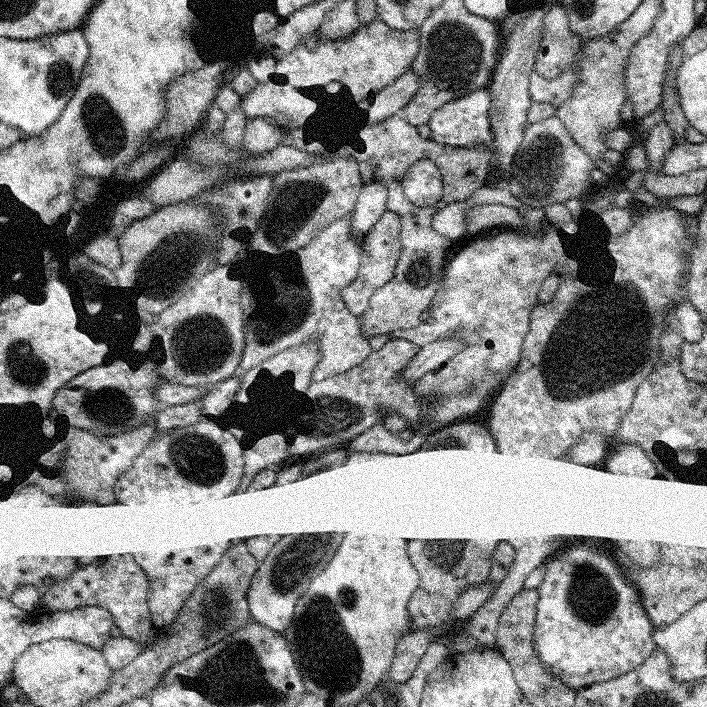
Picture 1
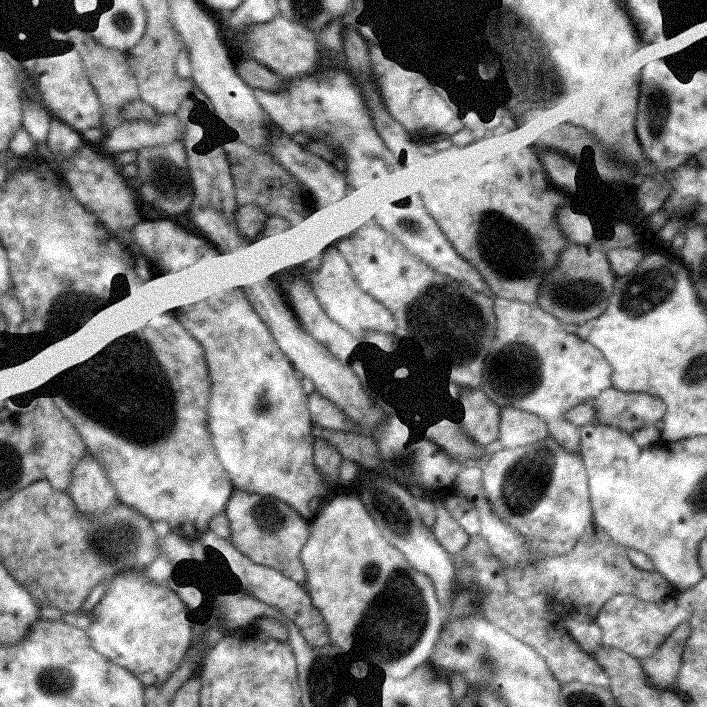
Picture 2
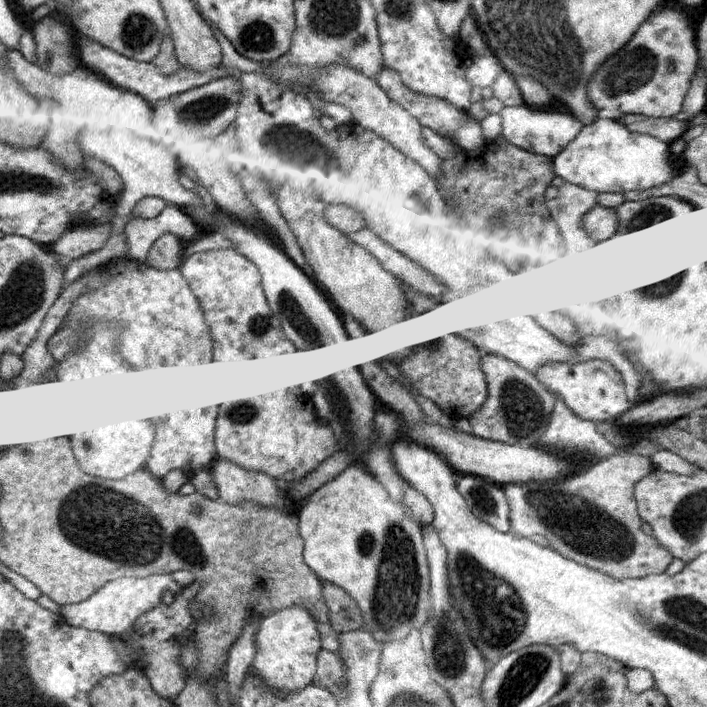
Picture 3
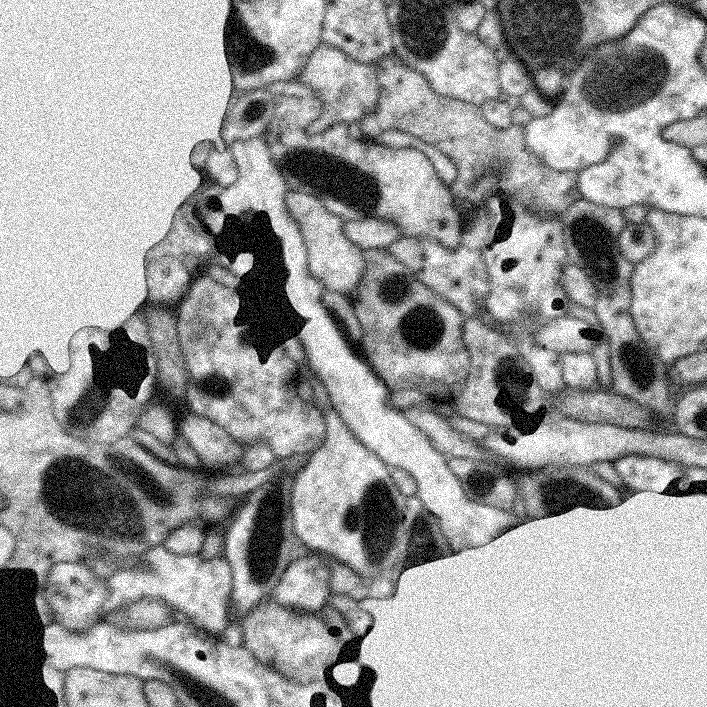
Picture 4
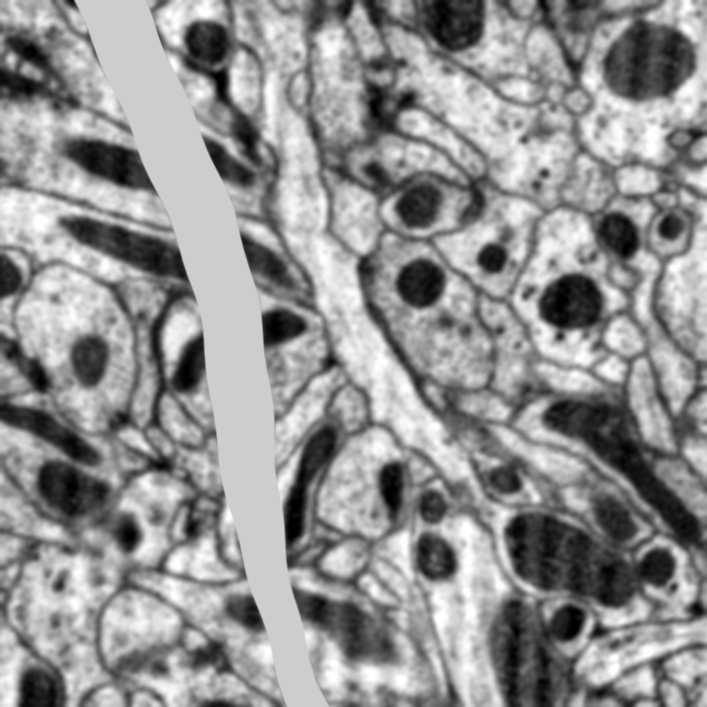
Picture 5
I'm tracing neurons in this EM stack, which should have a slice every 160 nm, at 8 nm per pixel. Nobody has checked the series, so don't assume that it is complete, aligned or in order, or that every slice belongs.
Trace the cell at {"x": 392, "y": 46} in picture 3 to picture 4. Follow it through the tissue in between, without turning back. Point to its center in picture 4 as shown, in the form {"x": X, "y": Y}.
{"x": 426, "y": 35}

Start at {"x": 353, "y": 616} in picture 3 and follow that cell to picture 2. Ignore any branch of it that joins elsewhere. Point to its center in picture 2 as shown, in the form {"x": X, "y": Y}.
{"x": 265, "y": 583}

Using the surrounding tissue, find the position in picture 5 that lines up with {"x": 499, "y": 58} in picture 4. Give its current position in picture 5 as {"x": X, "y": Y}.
{"x": 523, "y": 51}

